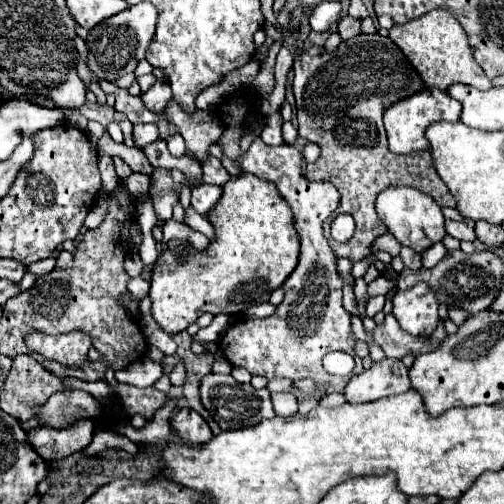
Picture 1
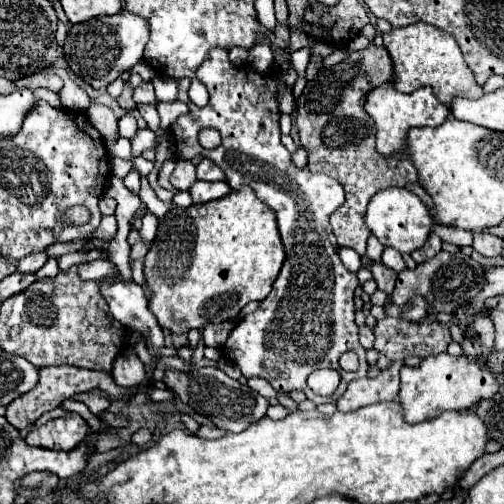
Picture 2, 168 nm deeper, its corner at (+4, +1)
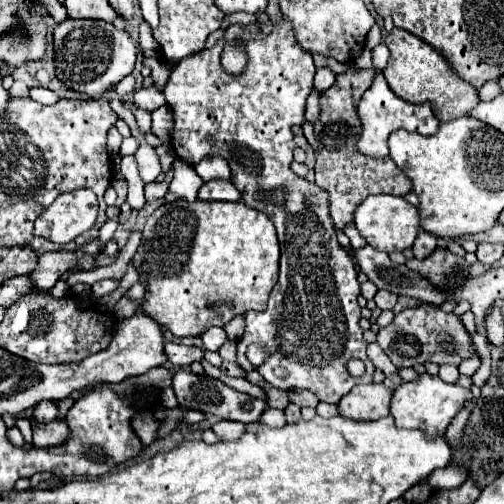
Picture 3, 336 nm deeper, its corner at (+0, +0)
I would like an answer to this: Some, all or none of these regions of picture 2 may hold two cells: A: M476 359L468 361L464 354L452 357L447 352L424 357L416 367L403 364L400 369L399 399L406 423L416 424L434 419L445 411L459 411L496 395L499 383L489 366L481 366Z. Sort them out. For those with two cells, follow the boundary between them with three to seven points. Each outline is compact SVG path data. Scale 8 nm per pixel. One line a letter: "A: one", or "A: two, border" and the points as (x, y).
A: one

